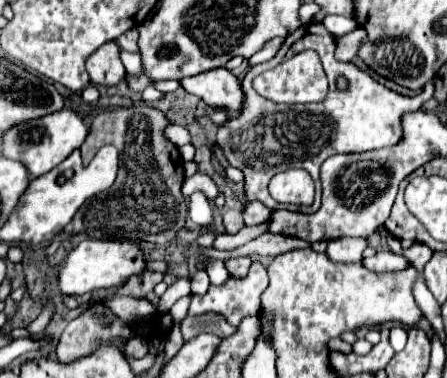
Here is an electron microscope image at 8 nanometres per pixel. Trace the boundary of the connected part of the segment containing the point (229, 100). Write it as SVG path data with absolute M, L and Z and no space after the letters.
M214 68L198 76L182 78L182 88L212 108L222 108L230 112L244 110L244 90L238 78L226 68Z

